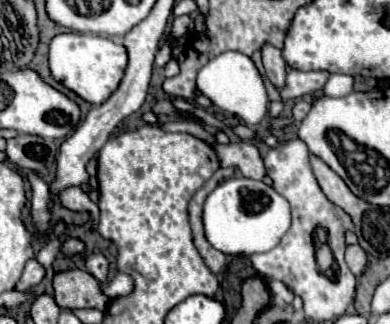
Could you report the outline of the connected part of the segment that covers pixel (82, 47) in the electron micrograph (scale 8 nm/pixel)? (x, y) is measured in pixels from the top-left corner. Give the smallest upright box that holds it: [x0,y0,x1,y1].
[48,32,128,106]

